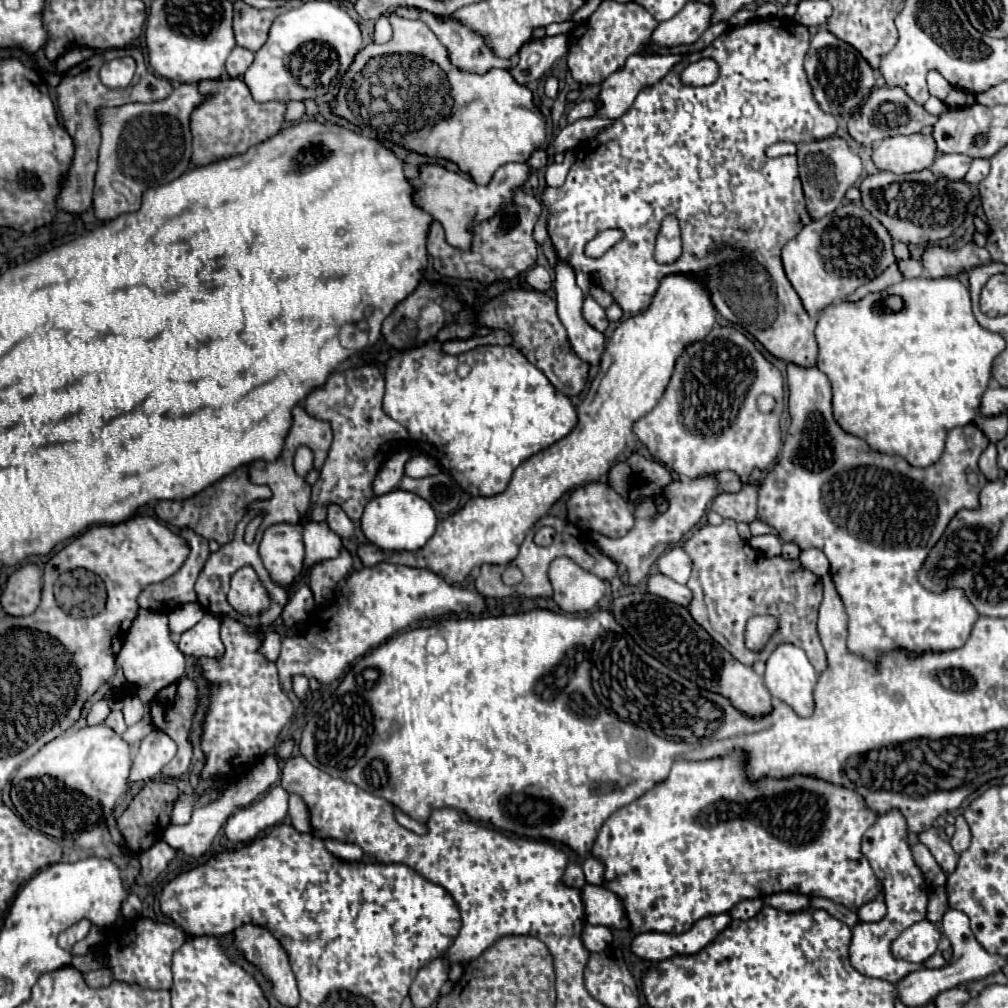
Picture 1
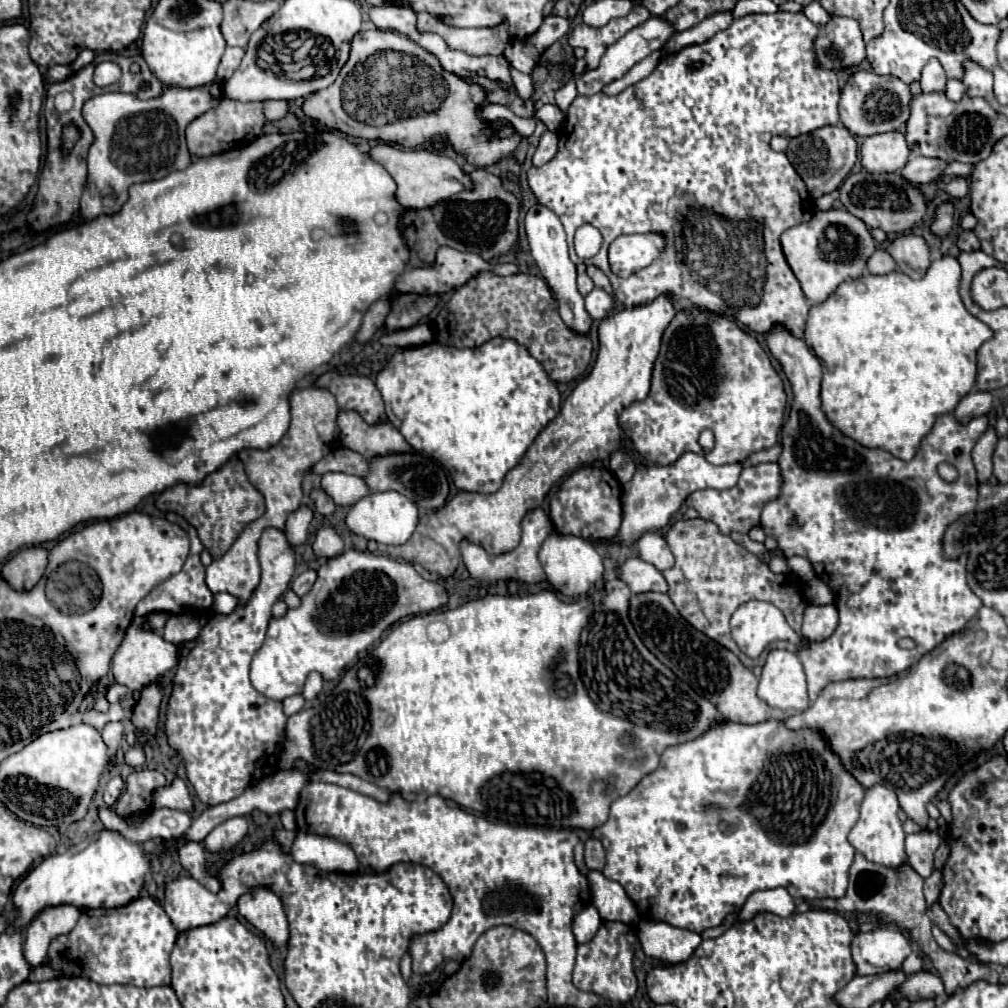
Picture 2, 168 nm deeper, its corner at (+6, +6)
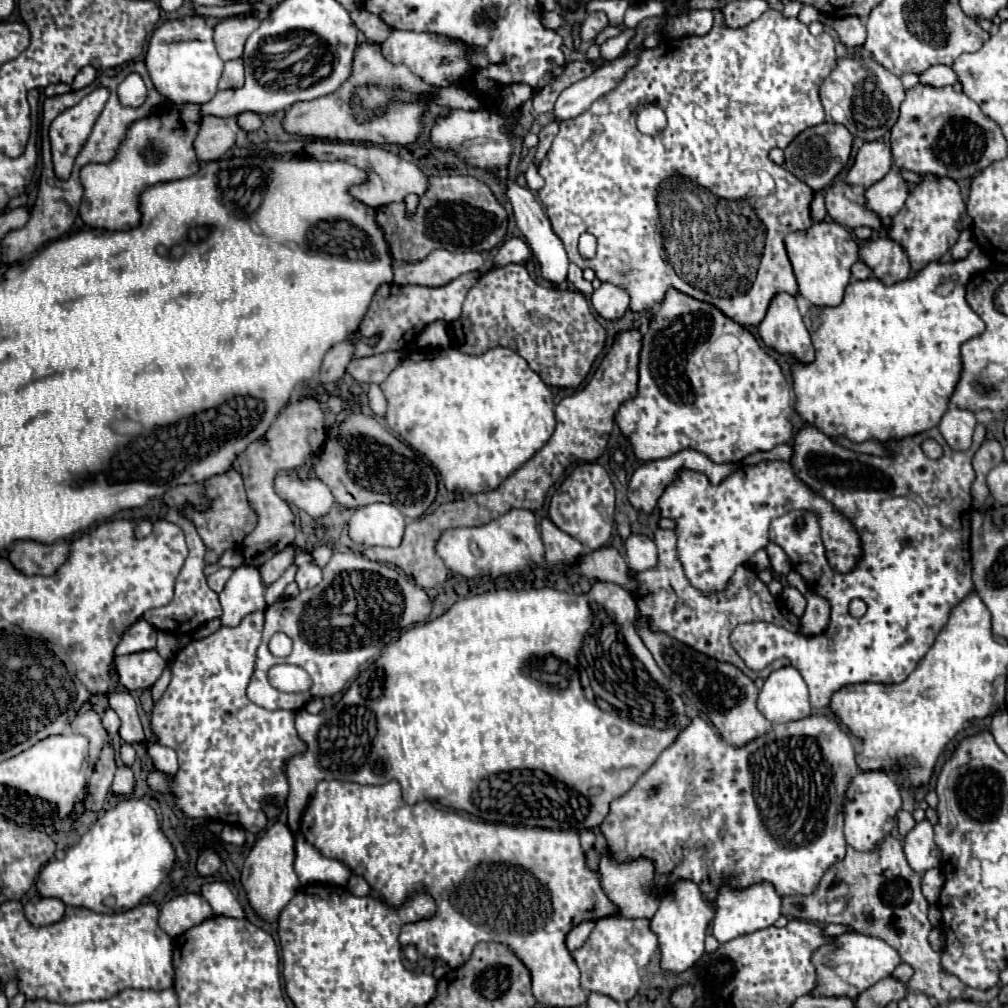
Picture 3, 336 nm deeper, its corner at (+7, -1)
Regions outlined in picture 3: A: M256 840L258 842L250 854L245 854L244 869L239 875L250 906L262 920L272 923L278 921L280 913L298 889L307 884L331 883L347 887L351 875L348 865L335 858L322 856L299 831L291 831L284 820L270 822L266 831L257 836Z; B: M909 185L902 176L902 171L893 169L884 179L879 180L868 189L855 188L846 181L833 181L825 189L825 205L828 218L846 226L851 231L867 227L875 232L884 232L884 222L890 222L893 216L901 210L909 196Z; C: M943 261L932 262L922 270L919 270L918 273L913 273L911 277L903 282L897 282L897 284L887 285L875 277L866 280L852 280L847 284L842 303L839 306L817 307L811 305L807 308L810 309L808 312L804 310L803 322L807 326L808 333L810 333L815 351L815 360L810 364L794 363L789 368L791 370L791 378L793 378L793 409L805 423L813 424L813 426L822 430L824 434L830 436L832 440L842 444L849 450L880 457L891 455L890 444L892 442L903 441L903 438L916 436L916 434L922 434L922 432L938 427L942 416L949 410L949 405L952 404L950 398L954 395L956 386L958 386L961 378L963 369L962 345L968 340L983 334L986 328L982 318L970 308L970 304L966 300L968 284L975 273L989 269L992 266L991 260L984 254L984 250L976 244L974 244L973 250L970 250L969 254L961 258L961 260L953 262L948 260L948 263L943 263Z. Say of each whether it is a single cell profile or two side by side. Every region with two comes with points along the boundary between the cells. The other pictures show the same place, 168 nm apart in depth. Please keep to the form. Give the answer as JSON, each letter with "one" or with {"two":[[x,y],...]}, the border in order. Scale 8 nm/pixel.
{"A":{"two":[[294,832],[294,871],[302,885]]},"B":{"two":[[865,189],[866,205],[884,221]]},"C":"one"}

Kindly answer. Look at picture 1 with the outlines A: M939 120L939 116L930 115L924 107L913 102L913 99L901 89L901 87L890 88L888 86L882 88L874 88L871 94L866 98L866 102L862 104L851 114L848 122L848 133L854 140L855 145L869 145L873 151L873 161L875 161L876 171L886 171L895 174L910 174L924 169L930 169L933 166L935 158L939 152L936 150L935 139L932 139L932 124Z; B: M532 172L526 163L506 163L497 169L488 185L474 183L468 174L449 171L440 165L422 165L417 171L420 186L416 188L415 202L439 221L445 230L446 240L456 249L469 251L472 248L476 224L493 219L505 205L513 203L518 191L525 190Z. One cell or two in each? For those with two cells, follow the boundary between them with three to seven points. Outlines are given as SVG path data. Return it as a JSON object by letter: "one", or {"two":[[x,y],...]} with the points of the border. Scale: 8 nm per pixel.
{"A":{"two":[[929,133],[922,131],[888,136],[877,141],[872,147]]},"B":"one"}

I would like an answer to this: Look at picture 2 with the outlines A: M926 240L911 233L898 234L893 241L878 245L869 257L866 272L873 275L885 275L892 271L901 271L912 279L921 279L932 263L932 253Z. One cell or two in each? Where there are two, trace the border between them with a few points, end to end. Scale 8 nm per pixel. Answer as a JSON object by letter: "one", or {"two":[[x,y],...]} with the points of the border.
{"A":{"two":[[883,245],[884,250],[893,259],[898,269]]}}

